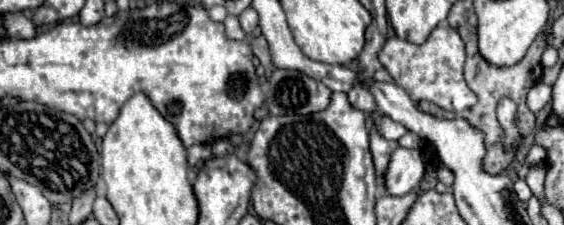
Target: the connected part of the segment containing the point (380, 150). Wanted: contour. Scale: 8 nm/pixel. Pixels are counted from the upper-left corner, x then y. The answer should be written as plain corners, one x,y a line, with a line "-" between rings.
371,124
371,130
369,130
369,138
371,138
371,154
373,154
373,162
375,162
375,174
377,174
377,184
381,186
381,188
385,188
385,168
389,166
389,156
397,150
397,142
389,142
389,140
385,140
383,136
377,136
377,128
373,128
373,124

